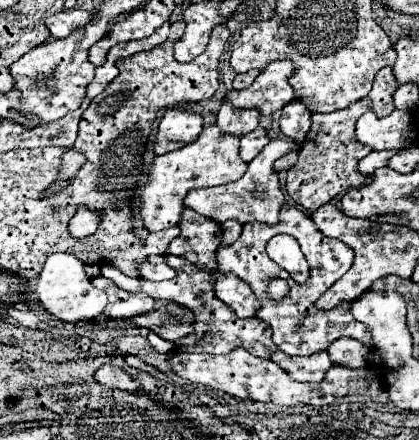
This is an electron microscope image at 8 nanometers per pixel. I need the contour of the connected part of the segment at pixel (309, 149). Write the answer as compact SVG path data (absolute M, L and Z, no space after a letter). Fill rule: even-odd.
M382 68L376 74L370 94L364 96L362 100L350 104L348 108L334 110L330 114L312 114L312 128L300 150L298 164L288 170L288 178L286 178L286 192L296 204L304 206L310 214L314 214L322 204L330 202L334 196L350 190L352 186L362 186L364 182L370 180L368 176L362 176L356 170L358 160L370 154L370 148L362 146L354 138L354 124L366 112L366 108L382 108L392 112L394 110L392 94L396 92L396 88L398 82L394 82L392 78L392 68Z

